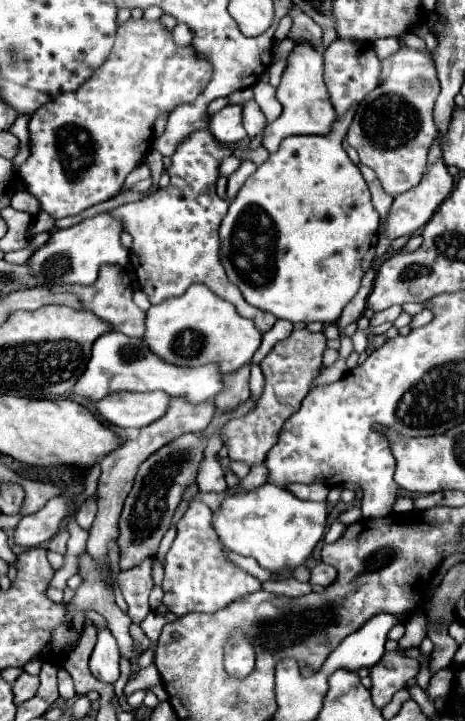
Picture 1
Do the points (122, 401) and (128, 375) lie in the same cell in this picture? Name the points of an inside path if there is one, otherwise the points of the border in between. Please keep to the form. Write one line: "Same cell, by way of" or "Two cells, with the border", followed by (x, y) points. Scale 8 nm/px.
Two cells, with the border (93, 401), (101, 400), (101, 398), (110, 393), (124, 391), (140, 393), (161, 391), (165, 392), (172, 399)

